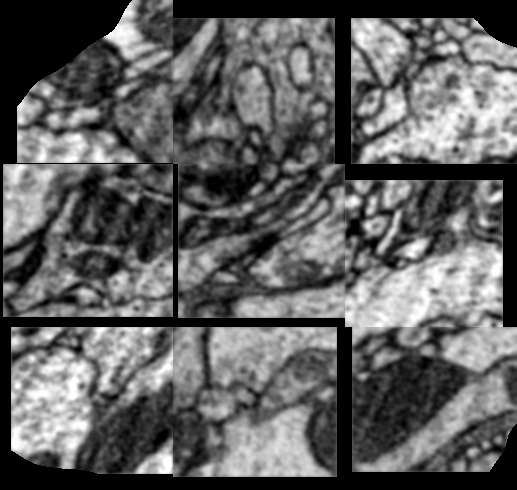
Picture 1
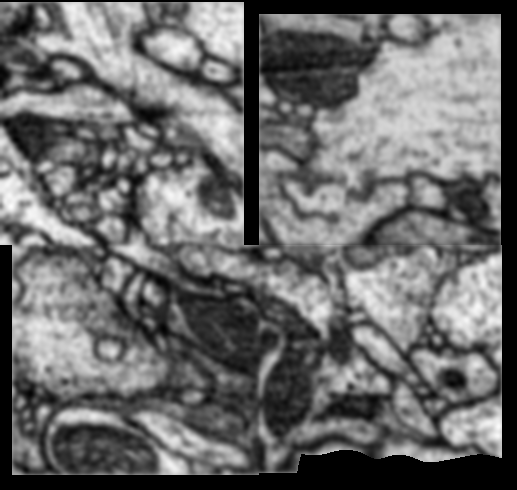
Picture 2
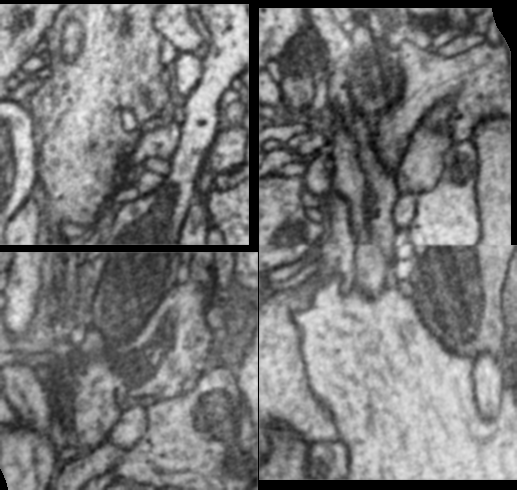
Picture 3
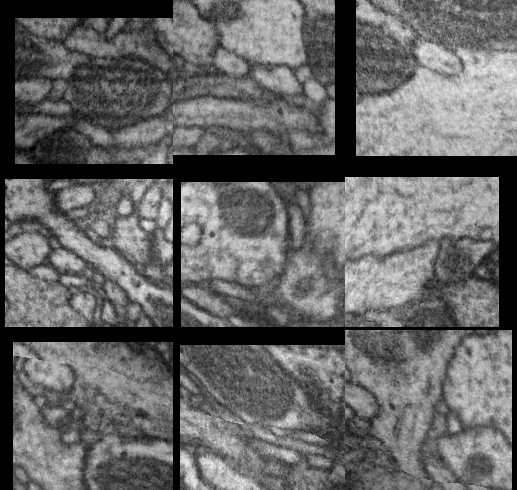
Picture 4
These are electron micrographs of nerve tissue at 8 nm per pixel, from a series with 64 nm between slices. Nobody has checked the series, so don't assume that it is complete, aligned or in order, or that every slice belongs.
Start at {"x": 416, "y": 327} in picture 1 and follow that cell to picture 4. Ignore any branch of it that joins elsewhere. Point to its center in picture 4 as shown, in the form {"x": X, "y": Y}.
{"x": 228, "y": 63}

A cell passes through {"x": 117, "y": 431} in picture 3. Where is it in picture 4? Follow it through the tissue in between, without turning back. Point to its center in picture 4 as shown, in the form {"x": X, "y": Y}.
{"x": 360, "y": 401}

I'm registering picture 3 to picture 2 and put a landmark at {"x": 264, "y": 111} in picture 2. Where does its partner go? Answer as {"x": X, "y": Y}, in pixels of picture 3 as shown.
{"x": 391, "y": 255}

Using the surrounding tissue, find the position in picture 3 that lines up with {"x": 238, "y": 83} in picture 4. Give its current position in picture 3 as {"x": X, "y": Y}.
{"x": 390, "y": 212}

